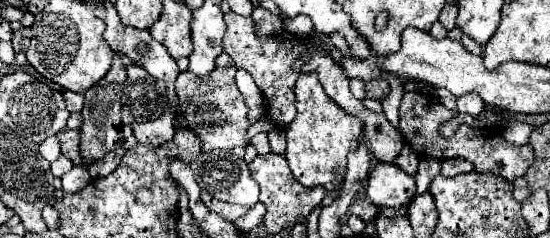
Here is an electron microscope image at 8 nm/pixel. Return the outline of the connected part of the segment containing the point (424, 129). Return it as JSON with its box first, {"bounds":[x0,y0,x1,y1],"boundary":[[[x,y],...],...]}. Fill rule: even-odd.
{"bounds":[400,92,534,182],"boundary":[[[406,92],[400,104],[400,132],[406,140],[406,144],[418,152],[420,156],[430,156],[436,160],[448,160],[448,158],[466,158],[476,166],[476,172],[492,172],[498,174],[502,178],[506,178],[508,182],[512,182],[514,178],[520,178],[526,174],[526,170],[532,166],[534,162],[534,150],[524,144],[524,146],[514,146],[508,144],[502,138],[502,130],[500,128],[472,128],[468,124],[460,124],[458,132],[452,138],[442,138],[438,134],[438,126],[444,120],[450,120],[458,116],[456,110],[448,110],[442,102],[438,102],[432,96],[424,96],[420,92]]]}

